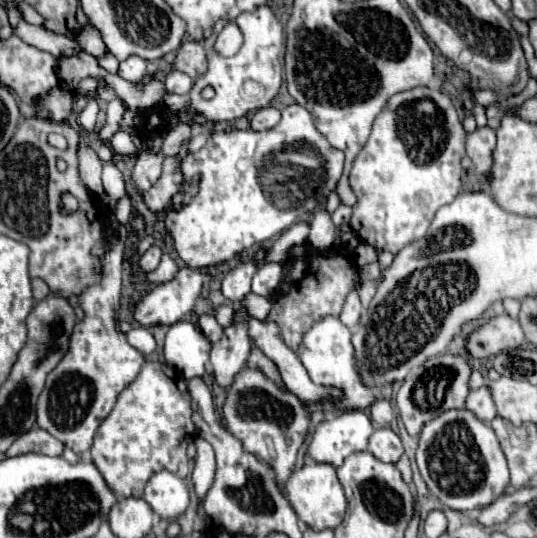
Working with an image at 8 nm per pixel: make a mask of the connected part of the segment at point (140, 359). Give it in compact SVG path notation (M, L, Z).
M120 225L118 241L104 257L104 277L98 285L88 287L80 295L80 305L86 313L84 321L76 323L70 339L68 355L48 375L44 391L38 399L38 427L60 439L74 453L84 453L92 445L92 437L102 419L112 411L118 393L132 383L144 363L144 355L126 343L126 335L116 331L114 309L120 305L120 271L122 271L122 241L126 227Z

